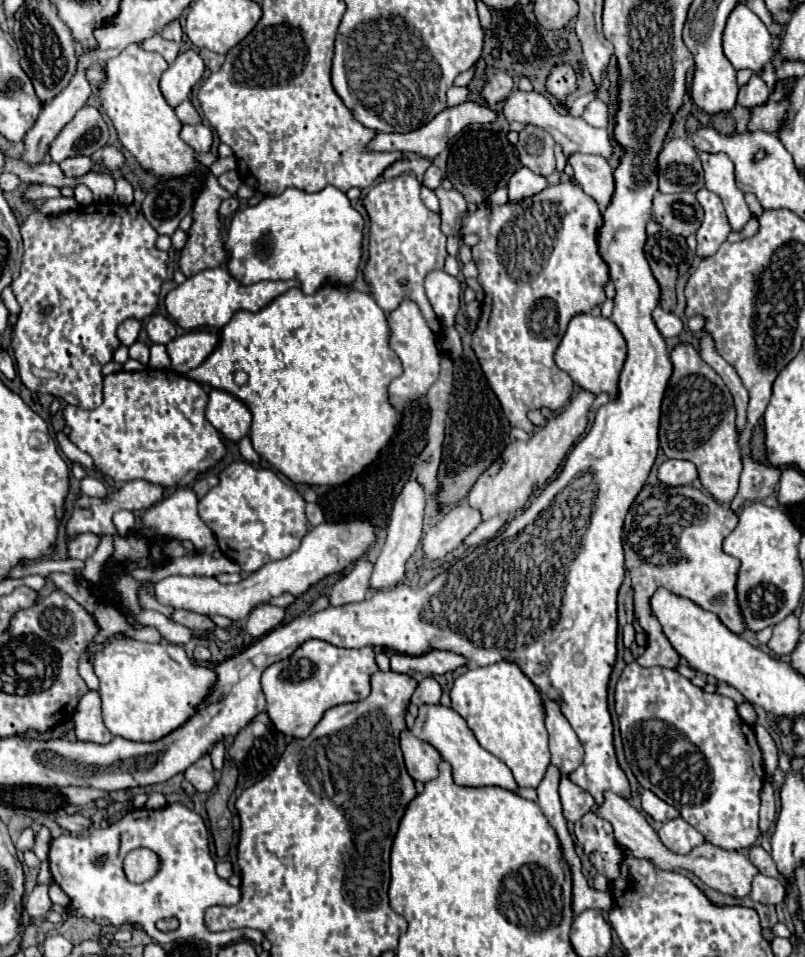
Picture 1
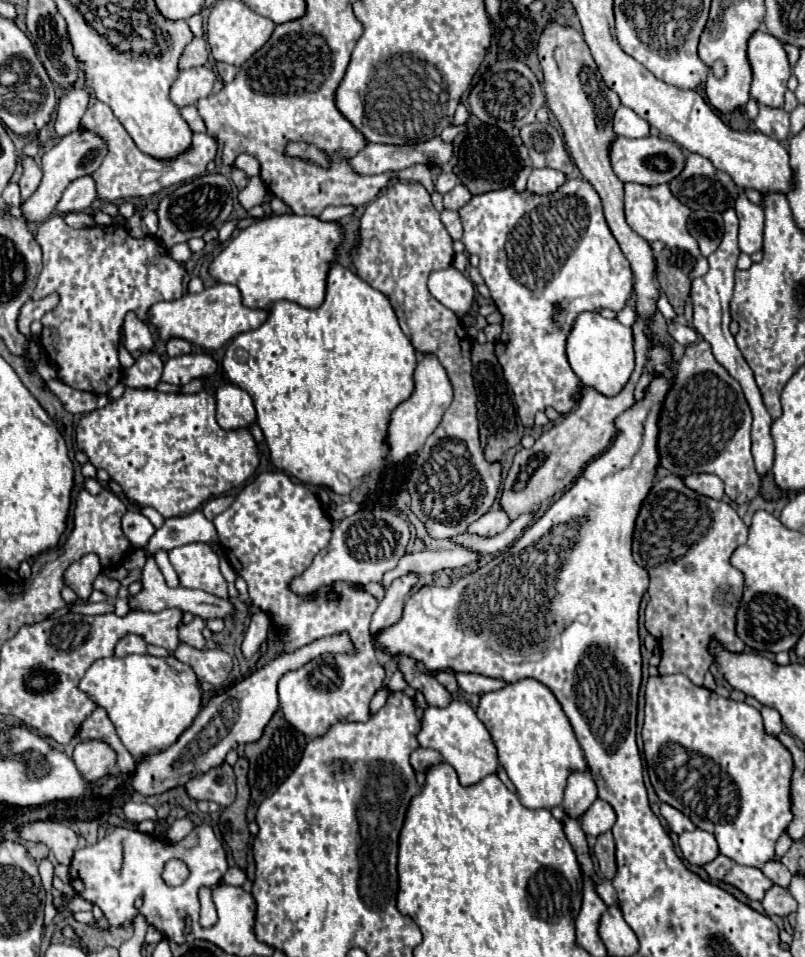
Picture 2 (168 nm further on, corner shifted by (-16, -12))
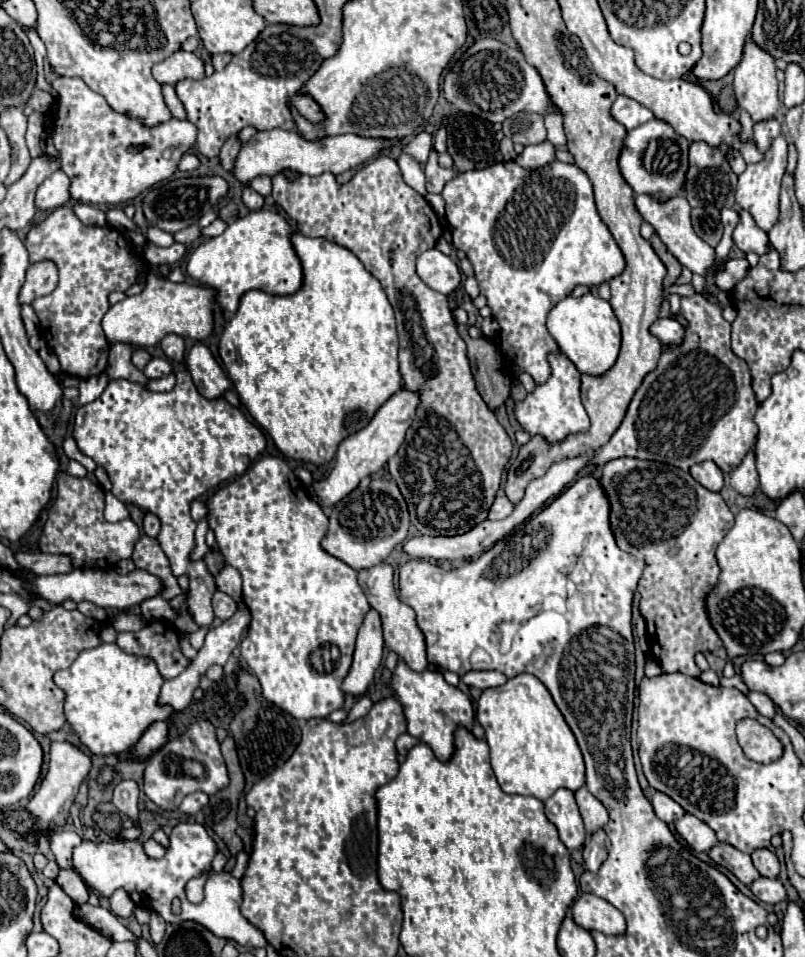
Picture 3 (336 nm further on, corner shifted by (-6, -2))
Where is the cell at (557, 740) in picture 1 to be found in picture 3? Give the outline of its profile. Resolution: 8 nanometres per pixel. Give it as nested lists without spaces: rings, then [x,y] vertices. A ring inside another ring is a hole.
[[[560,788],[546,802],[546,816],[558,828],[560,840],[568,850],[582,846],[584,842],[584,826],[578,804],[574,802],[574,792]]]

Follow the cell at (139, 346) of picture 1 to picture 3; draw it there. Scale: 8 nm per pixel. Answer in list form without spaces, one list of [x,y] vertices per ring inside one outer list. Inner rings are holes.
[[[134,348],[134,352],[132,352],[132,364],[138,370],[144,370],[146,368],[146,362],[150,362],[150,354],[144,348]]]

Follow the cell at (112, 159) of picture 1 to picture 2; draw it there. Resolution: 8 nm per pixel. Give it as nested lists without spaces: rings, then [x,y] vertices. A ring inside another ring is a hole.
[[[96,102],[96,104],[88,106],[86,114],[82,116],[82,128],[96,134],[98,138],[102,138],[108,146],[108,154],[104,156],[102,166],[90,174],[96,182],[98,198],[108,200],[108,202],[116,202],[116,200],[126,202],[126,200],[136,198],[136,196],[146,198],[146,196],[158,194],[160,190],[164,190],[172,184],[194,180],[194,178],[204,174],[206,164],[216,158],[216,150],[218,150],[218,144],[216,144],[216,140],[212,140],[212,136],[194,134],[190,148],[184,150],[182,154],[178,154],[174,160],[152,158],[152,156],[148,156],[136,148],[130,134],[124,130],[120,120],[114,116],[110,106],[104,102]]]

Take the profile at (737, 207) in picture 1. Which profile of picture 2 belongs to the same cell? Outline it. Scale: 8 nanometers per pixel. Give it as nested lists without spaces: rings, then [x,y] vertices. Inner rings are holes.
[[[740,192],[740,200],[736,200],[736,214],[740,218],[740,250],[746,254],[754,254],[762,250],[762,234],[764,234],[764,210],[752,204],[744,192]]]

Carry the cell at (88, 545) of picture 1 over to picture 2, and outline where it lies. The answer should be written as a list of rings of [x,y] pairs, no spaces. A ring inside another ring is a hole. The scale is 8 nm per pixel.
[[[88,554],[82,556],[80,560],[72,562],[66,572],[64,572],[64,584],[70,586],[78,598],[88,600],[92,594],[92,582],[96,580],[96,576],[102,572],[100,560],[96,554]]]

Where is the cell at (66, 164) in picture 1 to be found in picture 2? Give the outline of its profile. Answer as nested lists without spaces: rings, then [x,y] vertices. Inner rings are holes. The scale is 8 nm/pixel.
[[[82,176],[76,178],[62,194],[62,198],[56,204],[56,210],[60,214],[68,214],[68,212],[82,212],[84,208],[88,208],[96,198],[96,184],[92,184],[90,176]]]

